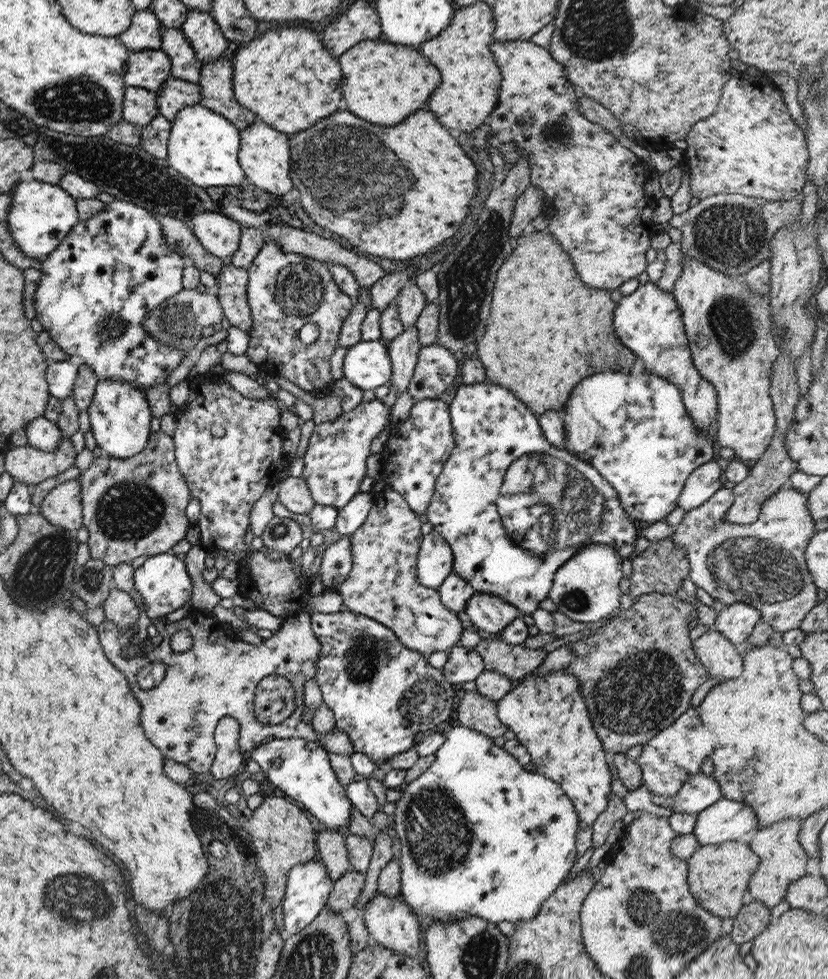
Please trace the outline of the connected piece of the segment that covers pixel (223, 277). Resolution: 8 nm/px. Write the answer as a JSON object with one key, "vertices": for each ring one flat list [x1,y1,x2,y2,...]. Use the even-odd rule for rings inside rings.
{"vertices":[[231,264,225,265,220,270,217,280,215,295,222,308,223,316,230,326,249,332,252,318,246,301,246,284,248,283,246,269,234,267]]}

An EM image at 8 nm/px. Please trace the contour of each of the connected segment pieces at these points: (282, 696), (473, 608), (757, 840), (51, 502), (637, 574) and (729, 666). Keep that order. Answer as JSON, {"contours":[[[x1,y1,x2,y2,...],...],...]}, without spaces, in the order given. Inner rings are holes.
{"contours":[[[270,674,255,687,253,710,261,724,279,724,295,709,295,692,282,675]],[[481,592,474,593,469,598,464,611,472,626,489,634,499,634,507,624,521,616,516,606,504,603,497,596]],[[782,818,772,825,757,829,748,843,750,849,760,858,758,867,749,879,748,891,754,901,761,901,768,909,784,900,790,882,795,882,805,874,808,856,797,842,800,821,794,818]],[[79,478,55,485,43,497,39,510,55,526,77,531,82,526]],[[672,538,659,541,650,541,650,547,642,554,635,556,631,563,631,575,629,576,629,593,632,598,641,594,660,593,672,594,679,590,681,581,688,574,687,552,685,550,675,550]],[[709,630,692,641,697,660,717,679,735,678,742,670,742,654,721,633]]]}

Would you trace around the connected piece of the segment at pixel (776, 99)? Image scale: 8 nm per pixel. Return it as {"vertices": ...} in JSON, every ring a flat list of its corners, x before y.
{"vertices":[[741,74,727,80,713,115,695,122,683,140,687,143,689,154,687,166,691,197,702,199,716,194,737,193,775,202,791,200,803,191,809,159,804,133,791,120,779,90,764,77,752,78]]}

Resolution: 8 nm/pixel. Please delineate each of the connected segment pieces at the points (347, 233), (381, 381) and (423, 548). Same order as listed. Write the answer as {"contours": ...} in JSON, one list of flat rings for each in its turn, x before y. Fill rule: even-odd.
{"contours":[[[339,110,329,114,327,118,315,122,313,126,305,128,305,130,295,131,288,135,289,142,289,178,291,179,294,190,298,193,299,205,305,210,307,216,313,222,328,231,335,232,339,236,343,236,349,241,351,246,358,248,365,256,378,260,378,258,389,258,389,260,409,260,425,254,429,250,434,249,441,244,446,238,449,238,457,231,468,213,469,200,475,194,476,170,475,164,465,155,457,141,449,136,446,128,443,128,437,118,431,112,423,112,423,110,415,110,415,114,411,114,409,118,405,118,403,122,399,122,397,126,373,126,369,122,363,122,361,118],[355,166,365,166,363,170,355,168]],[[359,341,350,346,342,362,343,377,363,390,387,384,391,364,387,358,387,344,379,341]],[[431,531,419,545,415,557,415,578,421,586,437,590,441,582,452,573,453,556,443,537]]]}

